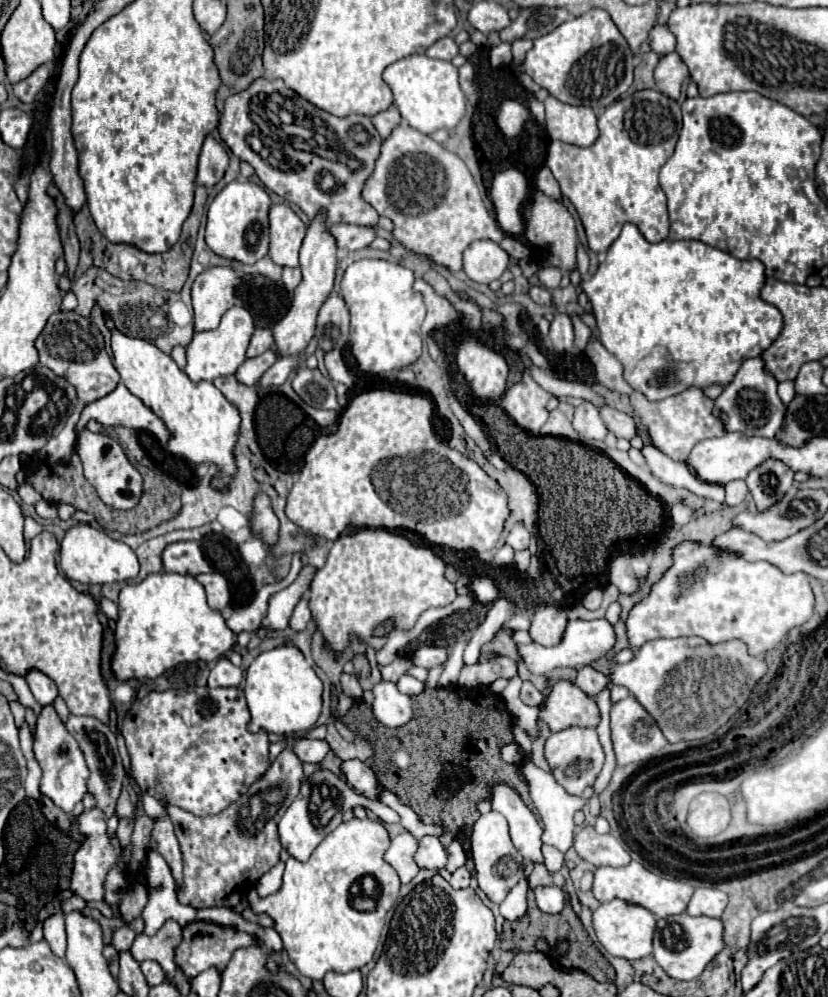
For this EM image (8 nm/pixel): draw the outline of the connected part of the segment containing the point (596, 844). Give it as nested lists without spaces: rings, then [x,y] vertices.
[[[584,825],[574,837],[574,849],[584,861],[592,863],[594,867],[622,867],[630,863],[628,851],[614,835],[598,835],[590,825]]]

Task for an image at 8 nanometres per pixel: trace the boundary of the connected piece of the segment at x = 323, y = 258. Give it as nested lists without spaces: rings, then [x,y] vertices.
[[[320,209],[310,219],[310,223],[306,227],[306,237],[304,237],[302,249],[300,249],[302,283],[294,291],[294,301],[292,301],[290,311],[272,329],[274,331],[274,339],[276,339],[276,349],[278,349],[280,355],[296,355],[314,337],[318,311],[320,311],[320,307],[324,305],[324,301],[328,299],[328,295],[332,293],[332,287],[334,287],[334,275],[336,275],[336,265],[338,265],[336,249],[338,249],[336,247],[336,239],[330,235],[328,225],[326,225],[326,211]]]

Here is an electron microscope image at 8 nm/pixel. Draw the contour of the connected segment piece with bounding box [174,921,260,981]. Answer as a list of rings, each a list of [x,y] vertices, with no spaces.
[[[192,921],[182,929],[182,941],[174,949],[174,959],[176,959],[176,965],[182,969],[182,973],[190,981],[198,973],[202,973],[210,967],[216,967],[222,973],[226,969],[232,953],[236,949],[244,949],[244,947],[250,947],[250,945],[260,945],[254,935],[242,933],[234,927],[222,927],[222,925],[206,923],[206,921]]]

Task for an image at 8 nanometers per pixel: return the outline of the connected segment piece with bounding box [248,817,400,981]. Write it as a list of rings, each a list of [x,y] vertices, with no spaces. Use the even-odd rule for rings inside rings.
[[[354,817],[328,833],[308,861],[300,863],[288,857],[282,887],[276,893],[260,897],[256,889],[250,889],[248,907],[256,915],[264,913],[274,921],[274,929],[282,937],[290,961],[304,977],[322,981],[328,971],[352,971],[372,961],[386,913],[394,905],[400,889],[398,873],[384,861],[388,847],[390,837],[382,821]],[[364,875],[372,875],[382,883],[382,887],[378,885],[378,893],[382,891],[378,901],[374,901],[374,897],[356,895],[358,883],[354,881]]]

